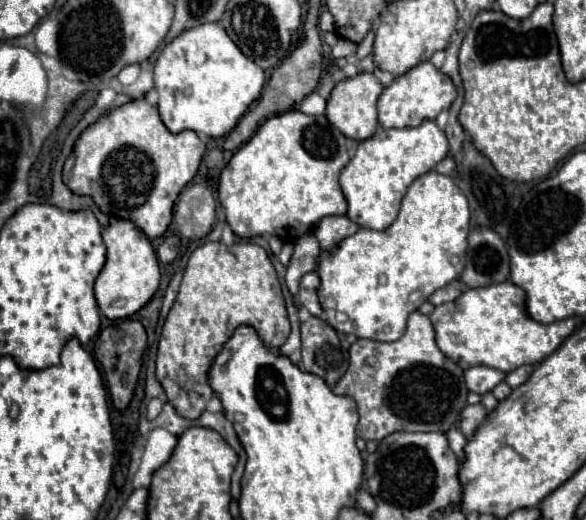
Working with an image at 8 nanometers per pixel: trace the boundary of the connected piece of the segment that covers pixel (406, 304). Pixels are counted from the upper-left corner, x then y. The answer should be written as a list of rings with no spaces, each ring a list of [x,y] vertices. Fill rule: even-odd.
[[[436,171],[420,175],[406,191],[400,213],[386,231],[358,229],[356,235],[344,239],[344,243],[340,243],[340,247],[332,255],[324,253],[320,257],[318,275],[322,283],[318,297],[328,325],[340,333],[354,333],[362,339],[398,341],[406,331],[408,315],[416,311],[424,301],[428,301],[428,297],[436,289],[446,287],[464,271],[468,233],[470,211],[466,195],[460,191],[460,187],[448,175],[440,175]]]

